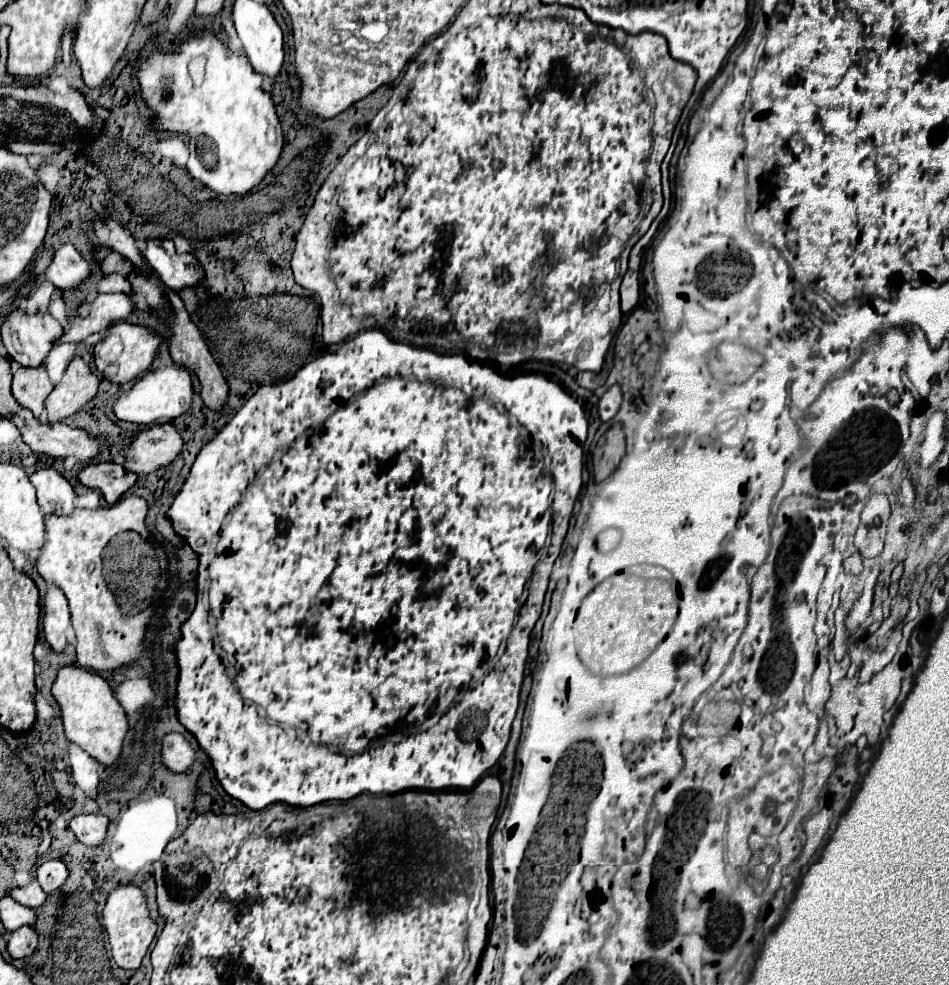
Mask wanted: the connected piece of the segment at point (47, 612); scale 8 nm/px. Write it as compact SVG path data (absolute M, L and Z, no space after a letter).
M51 585L45 591L45 599L41 605L41 627L43 627L43 635L45 641L55 649L61 651L67 645L67 627L71 625L69 621L69 607L65 601L65 595L59 587Z

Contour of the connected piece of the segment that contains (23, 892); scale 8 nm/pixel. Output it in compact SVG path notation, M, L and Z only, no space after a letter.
M31 881L29 885L25 887L13 887L11 893L9 893L17 903L25 905L25 907L31 907L31 909L37 909L45 903L47 895L43 893L43 889L37 885L37 881Z

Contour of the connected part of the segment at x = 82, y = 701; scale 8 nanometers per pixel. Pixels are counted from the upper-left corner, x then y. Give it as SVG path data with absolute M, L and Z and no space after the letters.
M67 665L57 671L51 693L59 705L67 739L77 743L85 753L103 765L115 763L121 753L121 741L127 733L127 717L109 683L89 669Z

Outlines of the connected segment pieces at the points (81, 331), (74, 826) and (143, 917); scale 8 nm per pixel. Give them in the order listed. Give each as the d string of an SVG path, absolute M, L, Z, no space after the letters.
M107 293L97 295L93 301L83 301L71 315L69 327L63 329L63 335L55 341L59 343L79 343L91 333L109 329L111 323L117 323L135 309L135 301L127 293Z
M75 815L69 821L69 829L75 833L77 841L89 847L97 847L103 843L107 825L109 819L105 815Z
M131 883L113 889L107 895L101 925L105 927L105 931L109 935L111 955L113 955L113 961L117 963L117 967L121 967L121 969L137 969L141 965L151 941L155 939L155 933L157 933L157 921L153 921L151 915L149 915L145 893L139 887L131 885Z

